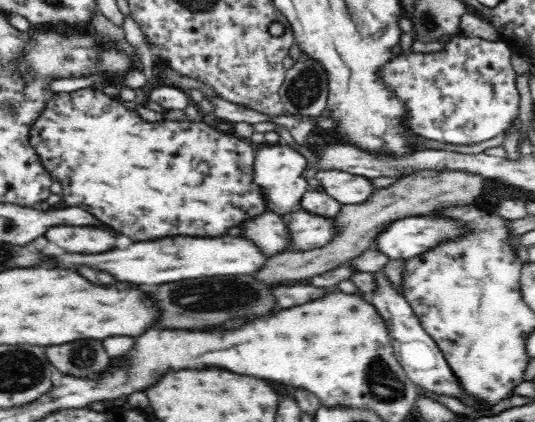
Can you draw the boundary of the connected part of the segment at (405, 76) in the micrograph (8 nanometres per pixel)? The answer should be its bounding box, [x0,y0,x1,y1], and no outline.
[383,33,519,146]

